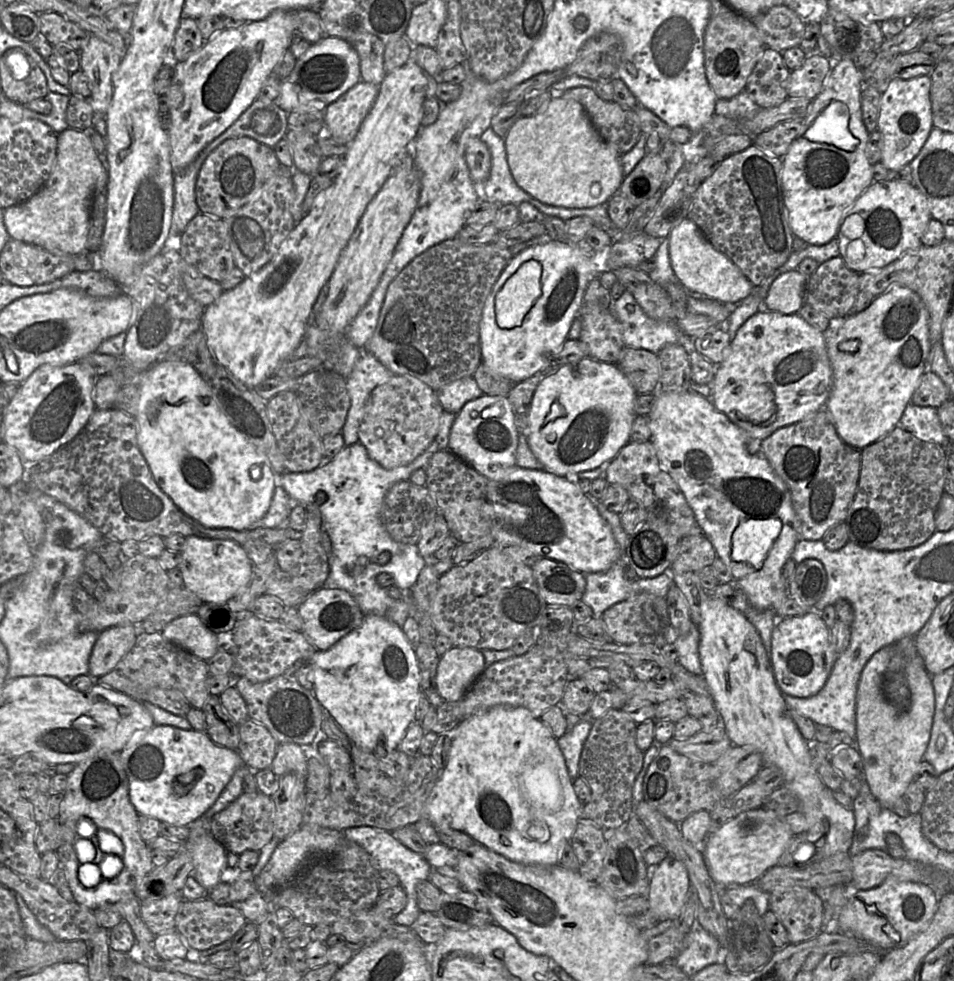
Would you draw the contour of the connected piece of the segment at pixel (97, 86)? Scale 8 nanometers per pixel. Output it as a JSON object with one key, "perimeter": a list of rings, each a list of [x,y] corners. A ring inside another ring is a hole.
{"perimeter":[[[91,36],[87,46],[79,52],[80,70],[90,82],[89,99],[96,116],[105,118],[114,91],[114,75],[121,57],[114,48],[102,39]]]}

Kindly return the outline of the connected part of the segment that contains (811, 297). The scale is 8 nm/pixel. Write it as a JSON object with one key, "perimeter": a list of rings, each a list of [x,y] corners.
{"perimeter":[[[839,255],[821,264],[807,278],[805,301],[828,319],[849,315],[860,292],[860,273],[849,269]]]}

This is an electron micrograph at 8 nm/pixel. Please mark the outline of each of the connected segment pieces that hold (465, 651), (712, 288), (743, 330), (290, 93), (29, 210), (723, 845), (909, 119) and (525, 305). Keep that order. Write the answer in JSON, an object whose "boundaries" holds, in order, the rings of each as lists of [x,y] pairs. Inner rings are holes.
{"boundaries":[[[[454,646],[440,657],[436,684],[446,701],[457,701],[485,669],[481,650]]],[[[689,218],[683,219],[673,228],[668,238],[672,269],[689,294],[729,303],[742,301],[756,288],[727,256],[713,247]]],[[[761,310],[748,318],[731,339],[724,361],[712,380],[712,404],[742,430],[748,440],[762,441],[777,429],[814,415],[823,409],[832,386],[832,368],[827,354],[827,335],[800,315]]],[[[325,36],[318,43],[312,44],[307,51],[296,60],[290,75],[281,81],[280,95],[274,102],[287,113],[323,113],[329,104],[337,100],[360,80],[360,59],[356,50],[344,39]]],[[[67,128],[57,139],[56,160],[46,183],[28,200],[5,208],[4,224],[11,239],[39,246],[55,255],[78,255],[87,252],[92,202],[97,193],[105,191],[108,173],[87,132]]],[[[763,807],[737,814],[712,833],[703,858],[711,878],[721,888],[754,883],[778,861],[793,834],[773,813]]],[[[922,75],[911,79],[890,79],[881,94],[877,130],[881,135],[881,162],[888,170],[896,170],[916,157],[932,128],[930,99],[931,78]]],[[[536,260],[524,263],[503,285],[495,298],[496,324],[502,329],[520,326],[541,295],[542,265]]]]}

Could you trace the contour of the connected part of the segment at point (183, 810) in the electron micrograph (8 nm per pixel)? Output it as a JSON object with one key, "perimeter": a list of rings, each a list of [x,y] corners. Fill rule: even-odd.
{"perimeter":[[[154,725],[139,734],[120,751],[120,758],[128,779],[129,799],[138,814],[153,817],[171,825],[187,827],[202,817],[216,802],[235,771],[243,765],[237,750],[214,743],[206,732],[194,729],[184,730],[168,725]],[[188,773],[195,775],[193,788],[185,795],[176,794],[174,784],[177,778]]]}

